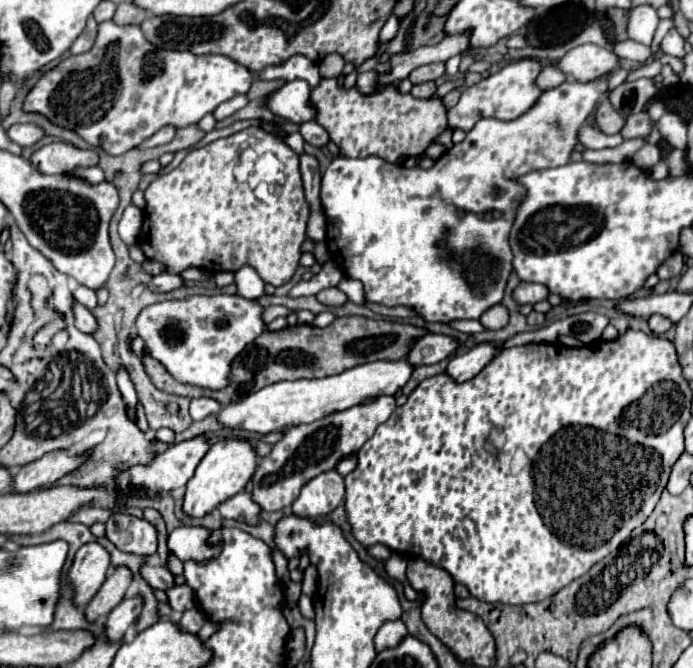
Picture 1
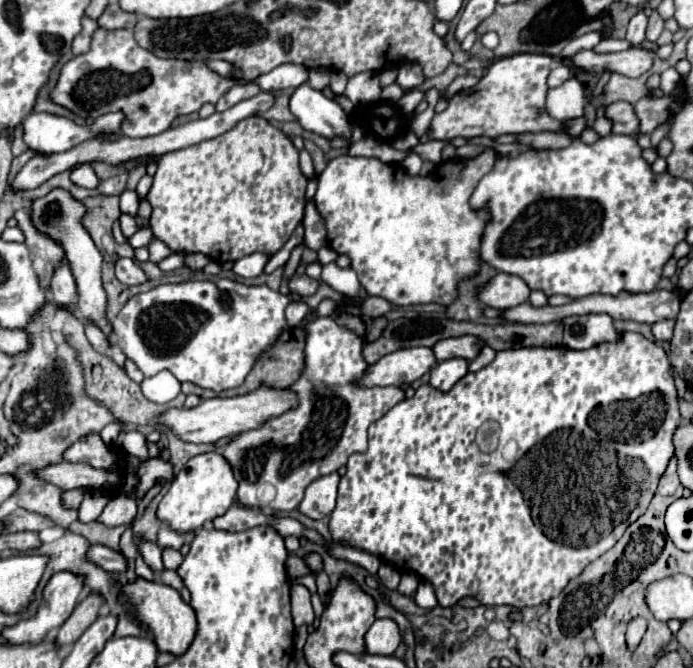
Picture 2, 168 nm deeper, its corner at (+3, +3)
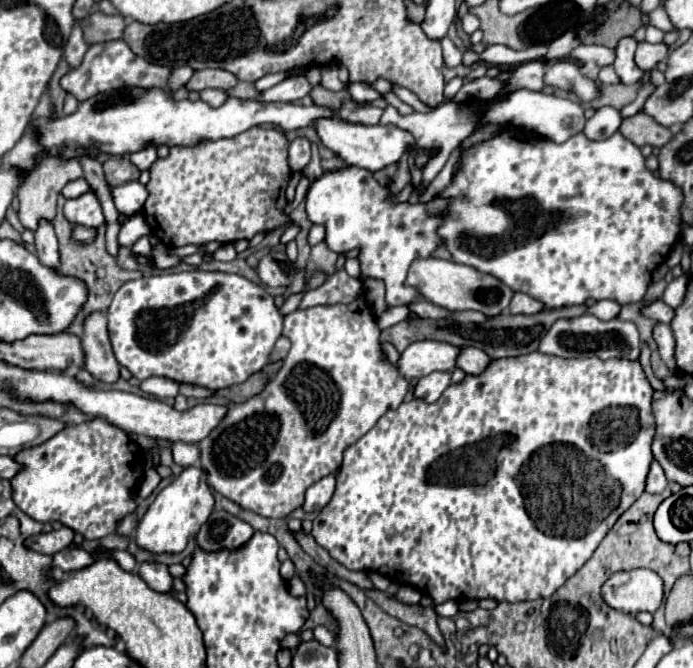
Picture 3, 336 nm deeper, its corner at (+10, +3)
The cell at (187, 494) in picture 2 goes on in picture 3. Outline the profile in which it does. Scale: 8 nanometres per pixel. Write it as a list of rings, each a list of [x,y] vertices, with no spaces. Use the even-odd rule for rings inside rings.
[[[187,466],[167,488],[163,488],[157,494],[155,502],[149,506],[135,532],[135,540],[141,548],[161,554],[161,552],[181,552],[187,546],[187,540],[199,532],[199,528],[207,522],[207,518],[213,512],[215,498],[209,488],[207,476],[209,474],[203,468]]]

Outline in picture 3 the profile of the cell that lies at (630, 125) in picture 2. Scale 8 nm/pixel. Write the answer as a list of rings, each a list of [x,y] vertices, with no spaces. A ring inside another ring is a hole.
[[[637,112],[635,116],[625,118],[625,120],[621,122],[619,132],[621,132],[627,140],[631,140],[633,144],[637,144],[637,146],[649,144],[649,146],[659,146],[659,148],[661,148],[661,146],[667,144],[669,138],[671,138],[671,130],[669,130],[669,128],[657,124],[651,116],[643,114],[643,112]]]

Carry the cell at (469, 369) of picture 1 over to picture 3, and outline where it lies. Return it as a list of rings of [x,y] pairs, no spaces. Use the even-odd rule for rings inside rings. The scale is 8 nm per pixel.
[[[431,372],[417,382],[415,396],[423,398],[425,402],[435,402],[449,384],[451,384],[451,372]]]

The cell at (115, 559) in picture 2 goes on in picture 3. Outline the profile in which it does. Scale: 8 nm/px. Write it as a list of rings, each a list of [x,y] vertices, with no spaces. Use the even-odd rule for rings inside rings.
[[[69,546],[69,548],[65,548],[65,550],[61,550],[61,552],[57,552],[53,556],[53,566],[61,568],[65,572],[83,570],[83,568],[87,568],[91,564],[95,564],[95,556],[91,552],[87,552],[87,550],[83,550],[83,548],[77,548],[77,546],[75,548]]]

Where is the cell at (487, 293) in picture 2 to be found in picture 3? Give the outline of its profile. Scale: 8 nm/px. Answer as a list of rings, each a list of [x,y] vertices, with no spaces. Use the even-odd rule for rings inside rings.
[[[427,258],[427,260],[415,260],[409,276],[407,276],[409,286],[417,286],[419,292],[433,304],[449,308],[449,310],[477,310],[487,316],[497,316],[501,312],[507,312],[509,302],[513,298],[513,290],[505,286],[501,280],[495,276],[477,272],[475,268],[469,268],[465,264],[449,262],[449,260],[439,260],[439,258]]]

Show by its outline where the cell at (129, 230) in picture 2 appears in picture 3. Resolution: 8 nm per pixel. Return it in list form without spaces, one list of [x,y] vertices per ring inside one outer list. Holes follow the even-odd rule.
[[[133,216],[129,218],[123,226],[121,226],[121,232],[119,232],[119,244],[121,246],[127,246],[131,248],[141,236],[147,236],[151,230],[149,230],[149,224],[143,216]]]

